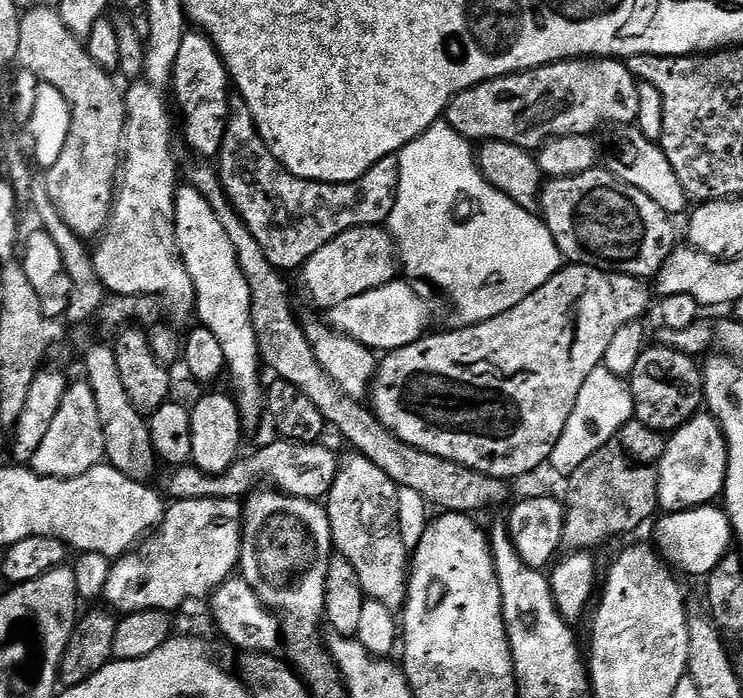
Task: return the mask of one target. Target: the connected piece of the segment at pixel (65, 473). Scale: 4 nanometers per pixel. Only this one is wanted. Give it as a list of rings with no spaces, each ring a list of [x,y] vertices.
[[[86,382],[69,383],[62,406],[58,406],[58,414],[54,414],[54,422],[50,430],[46,430],[46,438],[42,446],[38,446],[38,454],[34,454],[30,467],[40,476],[74,478],[86,474],[86,470],[104,459],[104,427],[102,418],[98,418],[96,395]]]

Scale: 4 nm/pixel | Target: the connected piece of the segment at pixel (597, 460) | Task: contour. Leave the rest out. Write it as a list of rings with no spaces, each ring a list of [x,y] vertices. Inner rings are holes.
[[[633,422],[618,430],[606,446],[585,456],[582,466],[570,473],[567,477],[568,497],[562,500],[563,547],[568,548],[569,553],[596,550],[599,544],[642,527],[657,515],[658,474],[665,443],[661,433]]]

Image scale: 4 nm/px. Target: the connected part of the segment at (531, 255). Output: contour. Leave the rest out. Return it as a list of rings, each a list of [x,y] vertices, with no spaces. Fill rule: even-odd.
[[[441,118],[431,124],[418,138],[414,138],[414,142],[406,145],[398,155],[400,158],[400,185],[394,202],[394,210],[386,222],[387,231],[392,233],[392,238],[396,241],[403,271],[405,268],[410,275],[417,276],[420,280],[429,280],[434,287],[448,292],[449,298],[452,299],[452,308],[456,311],[455,323],[457,325],[484,324],[490,318],[498,318],[502,314],[506,314],[511,308],[518,306],[518,302],[530,298],[530,294],[534,294],[534,290],[546,286],[546,282],[550,282],[550,278],[554,278],[554,274],[560,271],[562,257],[543,219],[539,215],[528,212],[522,206],[518,206],[510,198],[506,198],[506,194],[502,194],[484,177],[480,172],[478,156],[473,145],[462,134],[458,134],[458,130],[450,127],[447,119]]]

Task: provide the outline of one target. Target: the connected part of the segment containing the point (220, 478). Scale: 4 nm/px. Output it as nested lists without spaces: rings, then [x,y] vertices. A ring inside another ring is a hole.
[[[276,438],[273,444],[257,450],[253,456],[237,458],[224,472],[212,476],[195,466],[176,466],[165,482],[163,491],[178,500],[240,500],[247,497],[263,480],[273,480],[275,487],[288,496],[319,501],[327,497],[340,471],[340,460],[324,442],[297,443],[295,440]]]

